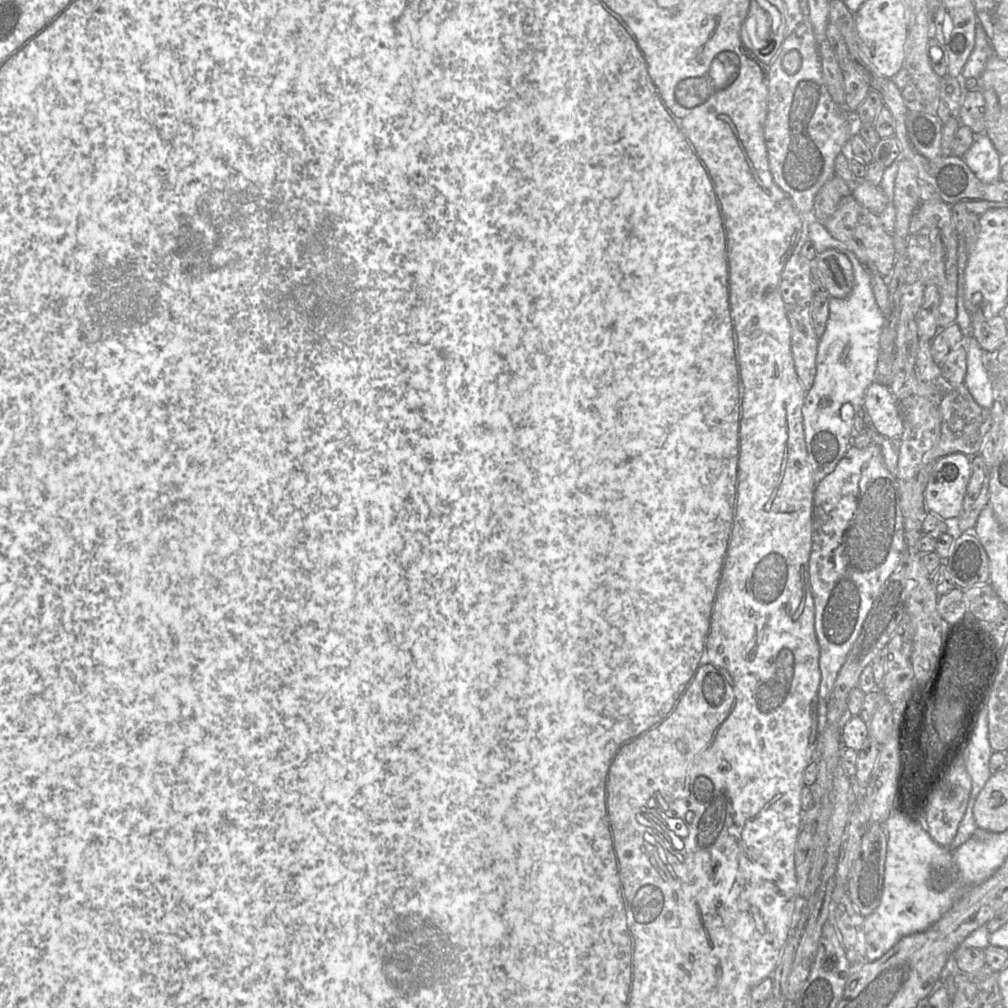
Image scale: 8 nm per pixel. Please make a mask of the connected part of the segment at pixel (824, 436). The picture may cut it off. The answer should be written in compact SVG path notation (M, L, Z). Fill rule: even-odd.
M843 248L843 253L852 264L853 289L845 298L830 298L826 329L819 339L816 375L813 386L806 392L802 410L805 443L815 483L833 472L852 445L858 406L864 409L865 391L876 380L880 334L884 325L868 271L848 248Z

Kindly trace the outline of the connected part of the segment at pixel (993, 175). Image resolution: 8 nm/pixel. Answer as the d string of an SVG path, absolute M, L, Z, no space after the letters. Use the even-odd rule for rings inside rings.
M978 134L977 139L962 157L983 183L994 183L1000 180L1004 159L986 134Z

